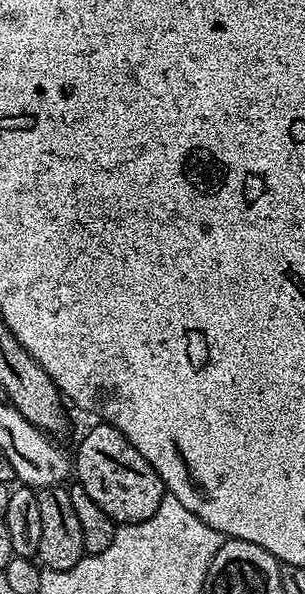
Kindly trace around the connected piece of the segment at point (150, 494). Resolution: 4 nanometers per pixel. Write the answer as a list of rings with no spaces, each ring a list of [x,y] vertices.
[[[97,423],[82,439],[77,457],[75,453],[75,477],[83,491],[87,491],[87,495],[91,495],[91,499],[95,499],[95,503],[107,511],[110,519],[123,525],[137,525],[140,521],[151,519],[167,495],[155,467],[151,467],[151,463],[147,463],[147,459],[143,459],[135,447],[131,447],[123,431],[104,423]]]

